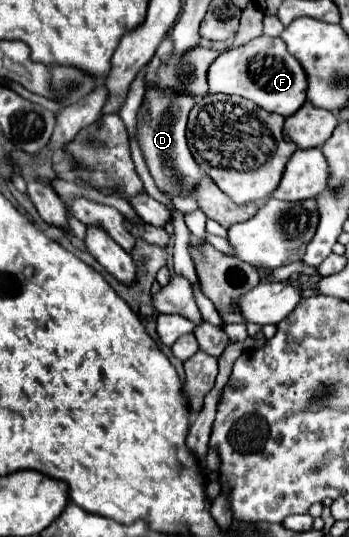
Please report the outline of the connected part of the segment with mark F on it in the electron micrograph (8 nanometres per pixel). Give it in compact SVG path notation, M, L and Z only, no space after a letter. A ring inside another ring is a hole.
M259 36L245 46L219 54L209 68L209 92L237 94L257 102L257 106L269 112L291 116L307 100L307 74L299 60L287 52L287 46L281 38Z

